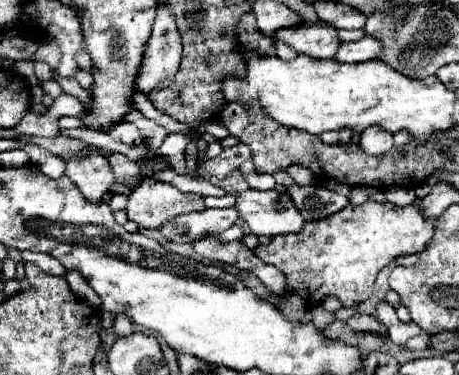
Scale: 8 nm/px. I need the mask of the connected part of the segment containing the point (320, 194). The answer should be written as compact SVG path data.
M293 184L291 188L287 188L287 194L291 196L291 200L295 202L297 210L301 212L305 220L327 218L349 204L347 196L337 194L325 186L315 186L315 184L309 184L309 186Z

